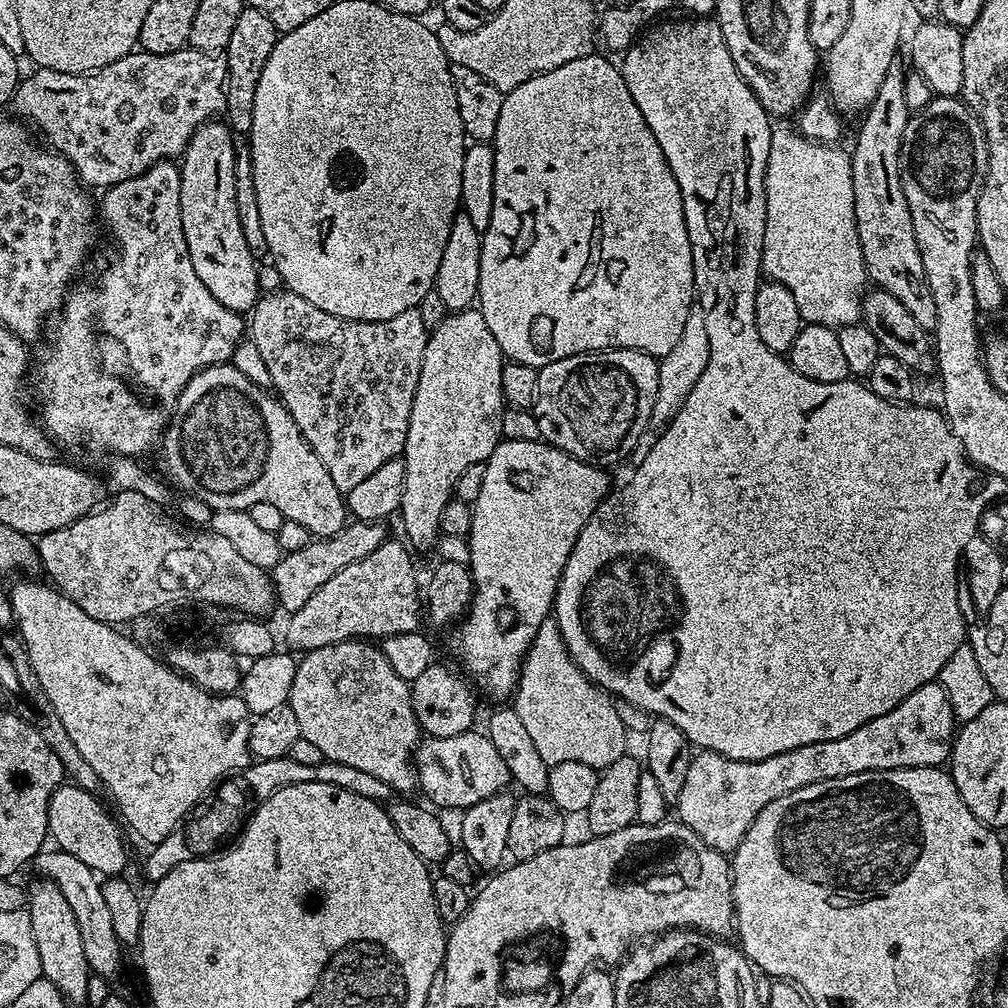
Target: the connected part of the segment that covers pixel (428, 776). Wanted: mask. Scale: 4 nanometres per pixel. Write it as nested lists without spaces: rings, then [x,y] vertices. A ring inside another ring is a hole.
[[[476,731],[454,734],[454,738],[430,736],[421,739],[416,745],[414,753],[416,783],[419,791],[424,791],[433,800],[431,803],[437,809],[463,810],[474,806],[474,802],[482,802],[482,798],[490,798],[490,794],[498,794],[509,787],[507,766],[502,762],[497,747],[487,734]]]

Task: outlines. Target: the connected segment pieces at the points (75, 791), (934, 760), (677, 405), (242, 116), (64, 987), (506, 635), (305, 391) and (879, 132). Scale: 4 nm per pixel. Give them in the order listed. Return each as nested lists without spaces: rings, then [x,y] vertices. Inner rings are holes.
[[[74,783],[61,784],[52,791],[48,803],[48,835],[59,851],[74,854],[74,858],[86,862],[92,872],[104,878],[118,876],[128,864],[128,848],[124,845],[117,817],[111,811],[108,813],[96,799],[93,793],[80,789]]]
[[[939,682],[918,686],[918,690],[914,690],[914,694],[910,694],[905,700],[898,702],[898,706],[894,706],[894,710],[882,714],[882,718],[874,718],[870,722],[866,722],[866,726],[858,726],[858,730],[850,730],[850,734],[846,734],[842,738],[834,738],[830,742],[810,742],[810,746],[798,746],[794,750],[786,750],[786,754],[774,754],[774,758],[762,758],[761,760],[735,760],[717,752],[697,751],[692,757],[690,771],[686,774],[686,783],[682,786],[682,794],[679,800],[675,801],[674,808],[675,811],[676,808],[680,811],[678,813],[680,823],[690,826],[690,830],[694,830],[694,834],[698,834],[698,838],[702,838],[706,842],[706,846],[725,854],[731,854],[740,845],[742,838],[746,838],[746,832],[750,830],[750,826],[758,818],[758,814],[762,814],[762,810],[766,810],[766,806],[770,806],[770,802],[774,802],[774,798],[782,798],[782,794],[790,794],[794,790],[802,790],[802,786],[810,786],[814,782],[822,782],[830,778],[842,778],[846,774],[881,772],[882,770],[894,770],[895,768],[934,768],[943,765],[952,755],[952,741],[957,728],[958,721],[952,709],[950,698],[943,686]]]
[[[693,306],[690,310],[690,318],[686,318],[686,326],[682,326],[682,335],[674,345],[674,350],[670,350],[670,354],[659,357],[659,361],[658,394],[654,398],[654,410],[650,414],[648,429],[642,434],[642,438],[638,438],[636,449],[631,455],[631,459],[636,462],[646,458],[646,454],[650,454],[650,446],[654,446],[657,436],[663,434],[664,427],[675,418],[678,410],[682,410],[690,390],[694,390],[698,378],[702,378],[702,370],[706,370],[706,362],[710,362],[710,337],[706,334],[706,322],[700,307]]]
[[[247,6],[242,10],[226,49],[228,79],[227,87],[224,90],[224,112],[226,113],[226,123],[233,133],[247,134],[252,131],[254,88],[262,74],[262,66],[266,66],[266,58],[270,58],[270,50],[274,50],[277,39],[278,33],[274,22],[270,22],[270,18],[266,18],[266,14],[262,14],[262,10],[254,10]]]
[[[36,878],[32,885],[27,885],[26,907],[30,914],[30,930],[34,930],[34,946],[38,946],[41,977],[54,982],[69,1005],[87,1005],[86,982],[90,969],[86,962],[86,950],[82,950],[82,930],[78,930],[74,910],[70,910],[62,890],[58,890],[54,882]]]
[[[501,439],[500,445],[490,454],[490,458],[483,463],[484,473],[482,474],[482,491],[479,492],[478,498],[472,503],[472,521],[470,530],[466,537],[470,558],[468,567],[472,570],[472,605],[464,613],[459,621],[460,629],[456,632],[456,656],[461,660],[463,671],[474,681],[477,689],[484,688],[484,692],[496,702],[504,700],[513,695],[516,690],[516,682],[520,679],[520,666],[524,663],[524,658],[528,654],[528,647],[536,641],[536,636],[545,627],[544,619],[549,619],[556,603],[556,587],[560,581],[562,570],[570,558],[570,550],[574,550],[574,542],[578,542],[578,534],[582,534],[582,526],[594,514],[594,510],[604,501],[604,497],[609,495],[608,472],[605,469],[598,468],[594,464],[587,464],[578,458],[574,458],[569,452],[563,452],[561,448],[555,448],[553,444],[545,442],[543,439],[534,442],[518,442],[517,440]]]
[[[287,290],[265,292],[253,306],[250,313],[250,338],[262,353],[262,362],[266,362],[266,370],[270,370],[271,387],[280,403],[294,418],[302,438],[306,438],[314,454],[318,454],[322,466],[326,466],[326,474],[330,474],[330,479],[334,482],[334,486],[338,486],[340,492],[347,494],[350,490],[354,490],[354,486],[359,486],[369,474],[374,474],[374,470],[378,470],[386,462],[397,459],[403,453],[406,430],[410,426],[410,410],[414,406],[414,394],[418,390],[418,374],[422,370],[422,354],[426,350],[429,331],[430,329],[422,322],[419,308],[411,308],[402,314],[394,314],[394,318],[378,322],[343,320],[334,314],[326,314],[326,310],[318,310],[318,306],[306,302],[306,298]]]
[[[903,59],[890,62],[886,69],[886,79],[874,94],[874,102],[868,111],[863,113],[860,133],[856,136],[856,145],[850,148],[852,157],[852,173],[854,174],[854,218],[858,226],[858,238],[862,242],[864,268],[868,271],[868,279],[879,291],[894,294],[910,314],[923,328],[929,330],[936,326],[936,307],[934,294],[930,294],[930,282],[926,282],[926,266],[922,266],[922,254],[918,250],[918,238],[914,234],[914,222],[910,218],[910,206],[906,206],[906,194],[902,190],[900,177],[900,147],[909,118],[906,106],[906,78],[909,73],[904,69]]]

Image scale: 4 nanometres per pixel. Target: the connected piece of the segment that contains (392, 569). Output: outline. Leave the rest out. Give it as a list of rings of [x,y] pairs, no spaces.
[[[384,539],[378,550],[366,554],[366,558],[358,558],[358,562],[350,562],[350,566],[338,570],[338,574],[334,574],[330,582],[318,586],[318,590],[310,594],[310,599],[298,611],[287,617],[288,621],[284,624],[284,640],[282,636],[283,647],[293,653],[303,654],[347,640],[371,638],[380,642],[386,636],[417,631],[421,627],[420,588],[416,585],[416,568],[412,565],[413,553],[409,545],[403,539],[400,540]]]

